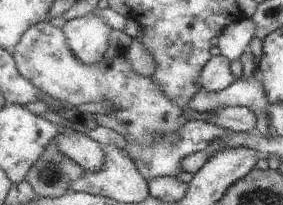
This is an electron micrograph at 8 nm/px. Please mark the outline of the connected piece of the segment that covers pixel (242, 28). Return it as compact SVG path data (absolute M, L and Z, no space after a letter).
M249 18L228 26L218 38L218 48L221 54L230 60L241 58L248 51L251 40L256 37L258 26Z

